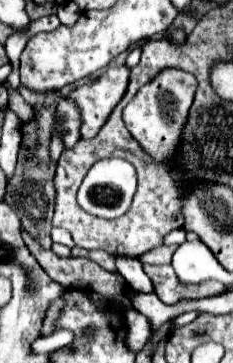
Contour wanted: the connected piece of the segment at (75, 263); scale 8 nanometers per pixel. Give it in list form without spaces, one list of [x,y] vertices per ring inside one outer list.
[[[21,228],[21,236],[31,248],[31,254],[37,258],[41,268],[49,274],[49,278],[53,278],[67,290],[91,288],[105,300],[125,290],[125,282],[117,272],[107,272],[87,258],[59,258],[51,250],[45,250],[35,238],[31,238],[31,234],[25,228]]]

